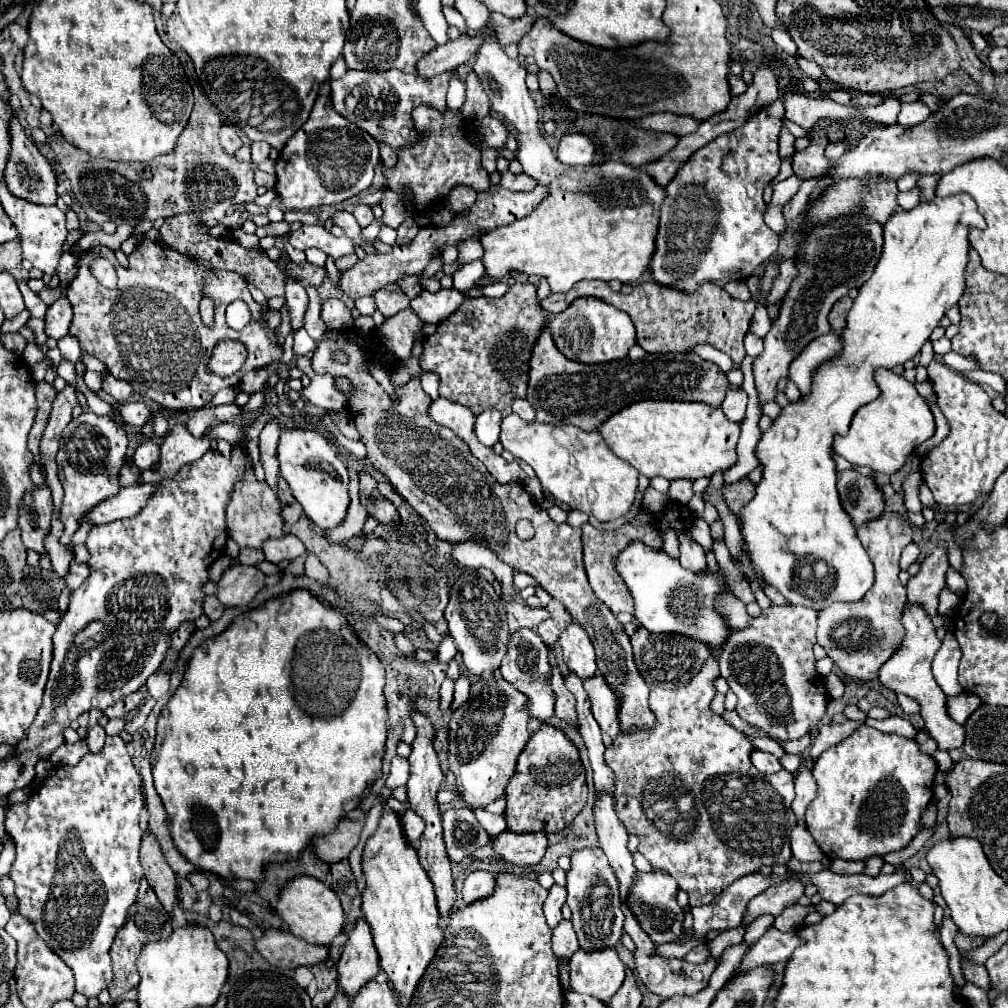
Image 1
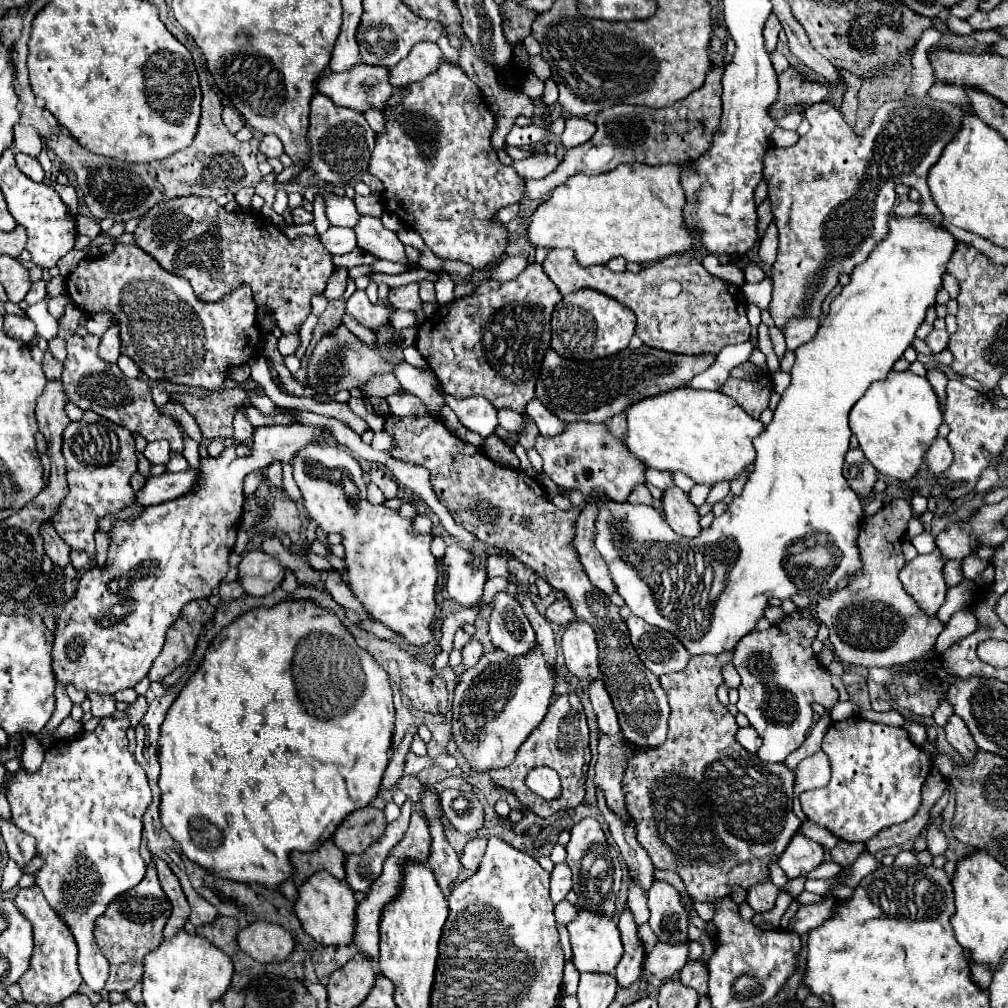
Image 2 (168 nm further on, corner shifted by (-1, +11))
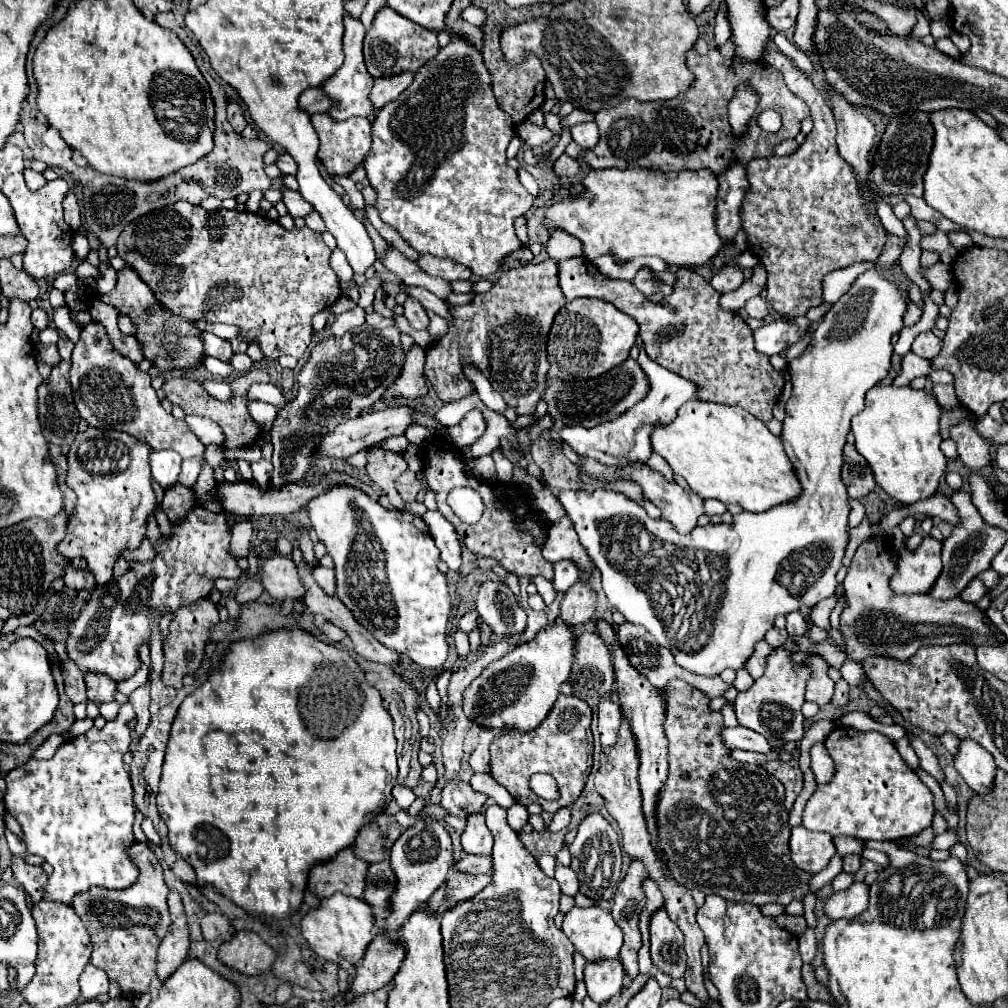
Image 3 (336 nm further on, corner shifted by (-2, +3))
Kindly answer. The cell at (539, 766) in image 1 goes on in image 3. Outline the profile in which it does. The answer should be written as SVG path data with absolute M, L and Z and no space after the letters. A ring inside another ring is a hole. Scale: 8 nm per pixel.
M560 694L554 702L548 716L542 720L540 726L534 730L520 734L520 732L502 732L496 734L494 742L490 744L490 774L492 778L502 784L520 804L540 804L546 812L558 812L560 808L570 806L582 792L586 778L592 768L592 710L590 706L576 698ZM536 772L552 774L558 782L558 800L544 800L536 796L530 788L530 776Z

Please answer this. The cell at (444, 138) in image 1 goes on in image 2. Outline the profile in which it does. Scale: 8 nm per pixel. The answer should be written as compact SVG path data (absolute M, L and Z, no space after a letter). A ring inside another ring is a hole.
M443 62L435 74L397 92L383 116L387 132L375 140L369 174L377 176L385 186L385 208L397 214L403 224L417 230L437 258L459 260L471 264L475 270L495 264L505 252L507 230L491 222L491 216L499 208L521 200L523 178L519 178L511 166L503 166L495 150L491 150L489 136L495 128L495 120L475 82L471 82L459 66Z

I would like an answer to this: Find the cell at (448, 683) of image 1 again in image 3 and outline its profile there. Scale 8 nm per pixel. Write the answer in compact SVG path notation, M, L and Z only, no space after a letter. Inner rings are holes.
M456 630L456 634L454 634L454 644L456 644L458 656L460 656L460 658L466 658L468 652L470 652L470 646L468 646L468 634L462 632L462 630Z

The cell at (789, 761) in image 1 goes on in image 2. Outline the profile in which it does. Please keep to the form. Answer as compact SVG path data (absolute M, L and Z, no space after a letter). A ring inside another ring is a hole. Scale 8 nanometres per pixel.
M813 604L785 614L783 622L773 624L767 630L749 632L735 646L733 666L741 676L737 708L749 718L751 726L763 738L763 746L757 756L765 762L783 762L803 744L813 724L815 702L827 710L839 702L829 670L819 664L811 648L819 630L817 620L811 616L811 606Z

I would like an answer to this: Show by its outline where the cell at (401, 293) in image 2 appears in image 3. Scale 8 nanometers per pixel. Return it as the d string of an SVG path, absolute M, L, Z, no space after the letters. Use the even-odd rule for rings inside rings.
M408 298L406 302L404 302L404 316L406 316L406 320L408 320L408 324L414 328L414 330L426 330L428 328L428 314L426 314L426 310L424 310L424 306L418 302L418 300L414 300L414 298Z

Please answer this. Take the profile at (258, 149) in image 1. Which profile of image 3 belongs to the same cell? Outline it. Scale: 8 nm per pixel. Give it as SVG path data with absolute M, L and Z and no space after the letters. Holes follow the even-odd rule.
M280 154L280 158L276 160L276 166L280 168L282 174L296 176L296 172L298 172L298 164L296 164L296 160L290 154Z

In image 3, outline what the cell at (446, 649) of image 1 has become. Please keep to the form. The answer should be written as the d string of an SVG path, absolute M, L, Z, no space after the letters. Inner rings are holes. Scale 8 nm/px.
M432 682L428 688L426 688L426 694L424 694L430 710L436 714L438 708L440 708L440 696L438 696L438 690L436 690L436 682Z

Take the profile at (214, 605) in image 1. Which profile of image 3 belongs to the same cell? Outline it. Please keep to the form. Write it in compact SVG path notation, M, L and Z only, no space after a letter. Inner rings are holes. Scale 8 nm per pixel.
M248 578L246 582L240 584L240 588L236 590L236 600L240 604L248 604L248 602L254 602L260 598L260 594L264 592L262 584L258 578Z

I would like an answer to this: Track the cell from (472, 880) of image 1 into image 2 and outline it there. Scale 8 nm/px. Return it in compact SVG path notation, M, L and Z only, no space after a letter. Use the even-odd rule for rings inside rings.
M473 838L467 842L465 850L463 850L463 856L461 856L461 864L465 870L469 870L471 874L479 868L481 864L481 858L485 854L485 846L487 846L487 840L485 838Z

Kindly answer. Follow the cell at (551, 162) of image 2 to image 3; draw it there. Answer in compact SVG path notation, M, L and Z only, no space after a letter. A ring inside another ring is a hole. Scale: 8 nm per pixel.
M562 154L562 156L556 160L554 170L556 170L556 174L562 176L562 178L564 178L564 176L574 178L574 176L578 176L578 172L580 172L580 162L578 162L576 158L568 156L568 154Z

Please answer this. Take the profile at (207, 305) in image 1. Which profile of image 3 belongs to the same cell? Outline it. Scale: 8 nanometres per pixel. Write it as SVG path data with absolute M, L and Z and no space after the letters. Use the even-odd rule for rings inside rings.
M176 202L176 204L170 204L166 208L158 208L158 210L150 212L150 214L144 214L144 216L136 218L134 222L130 222L122 230L122 234L120 234L118 242L116 242L116 248L118 248L118 256L126 262L126 266L130 266L132 270L136 270L136 274L140 276L140 280L144 280L144 284L150 286L150 290L154 292L156 300L166 310L170 310L172 314L180 314L180 316L184 316L190 322L204 320L208 324L216 324L216 322L234 324L240 330L238 336L244 342L248 342L248 344L256 344L266 358L280 358L284 354L290 354L294 358L302 358L304 350L310 344L312 316L316 312L322 312L322 310L330 308L340 298L340 282L338 282L338 278L336 278L336 274L334 274L334 270L330 268L330 262L328 262L332 250L324 244L322 234L310 230L308 226L286 230L278 222L274 222L274 220L270 220L266 216L260 216L260 214L246 212L246 210L224 210L224 208L204 210L202 206L194 206L194 204L188 204L188 202Z

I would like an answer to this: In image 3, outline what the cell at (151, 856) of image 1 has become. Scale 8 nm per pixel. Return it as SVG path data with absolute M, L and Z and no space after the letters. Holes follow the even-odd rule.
M174 890L168 894L168 906L170 906L172 924L170 924L170 928L160 944L160 950L158 950L156 974L158 974L160 982L164 982L168 976L172 976L176 972L176 968L186 960L188 946L190 946L186 914L184 914L182 902Z

